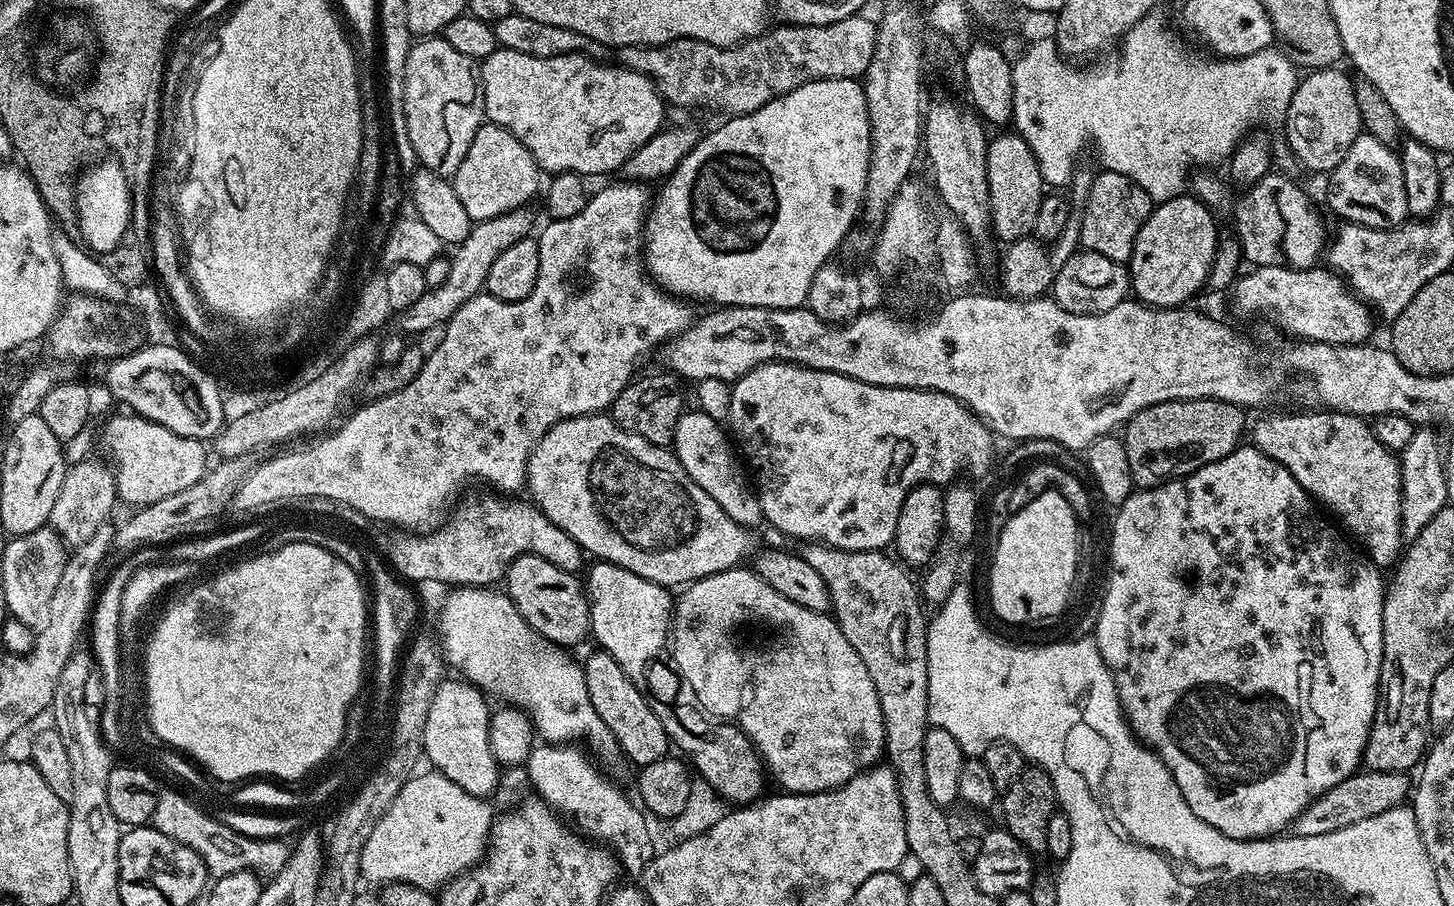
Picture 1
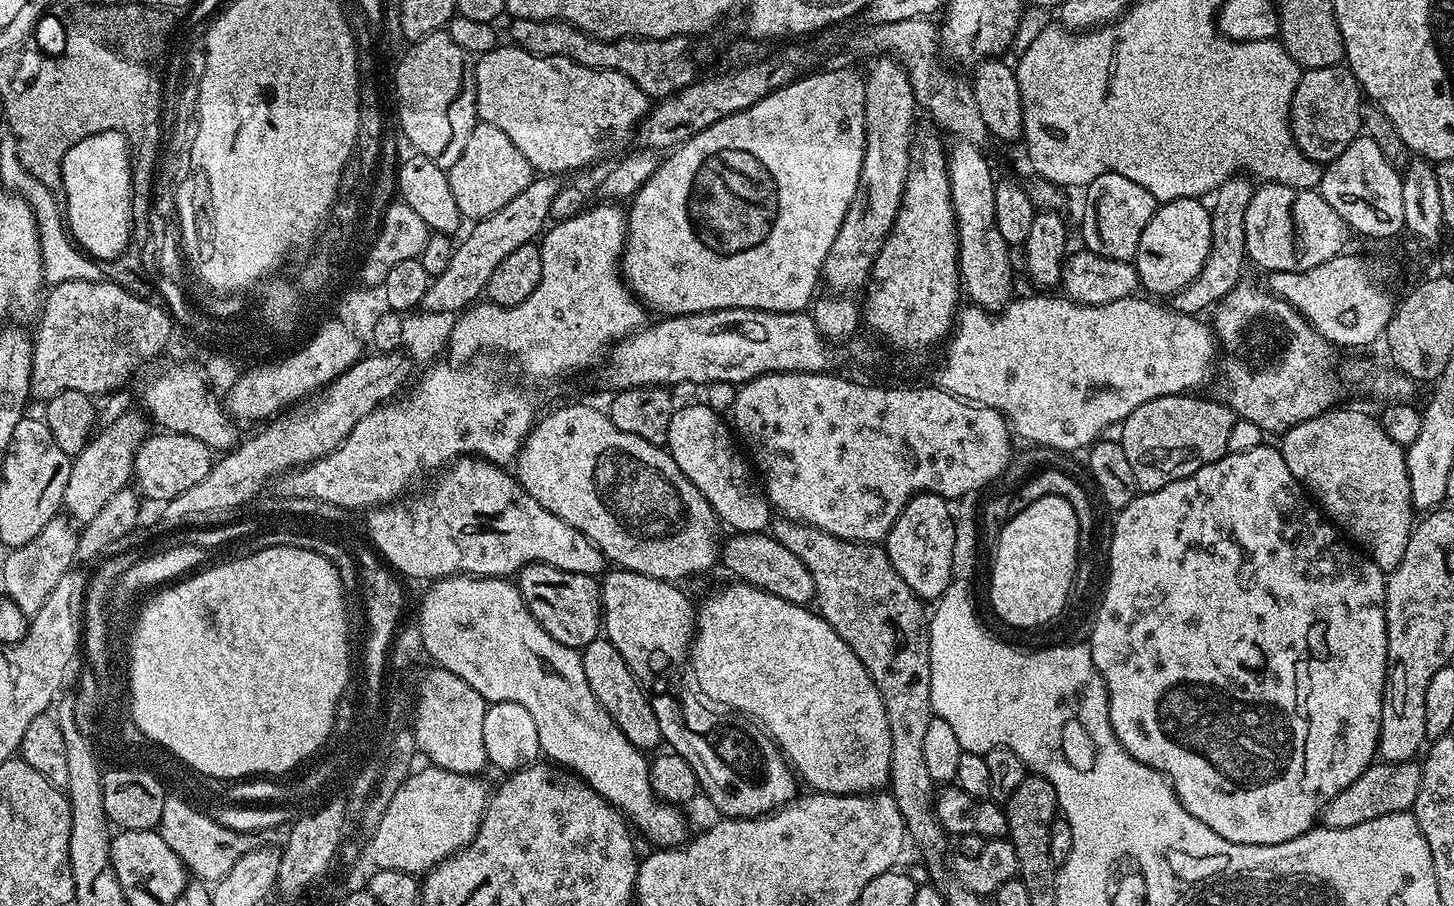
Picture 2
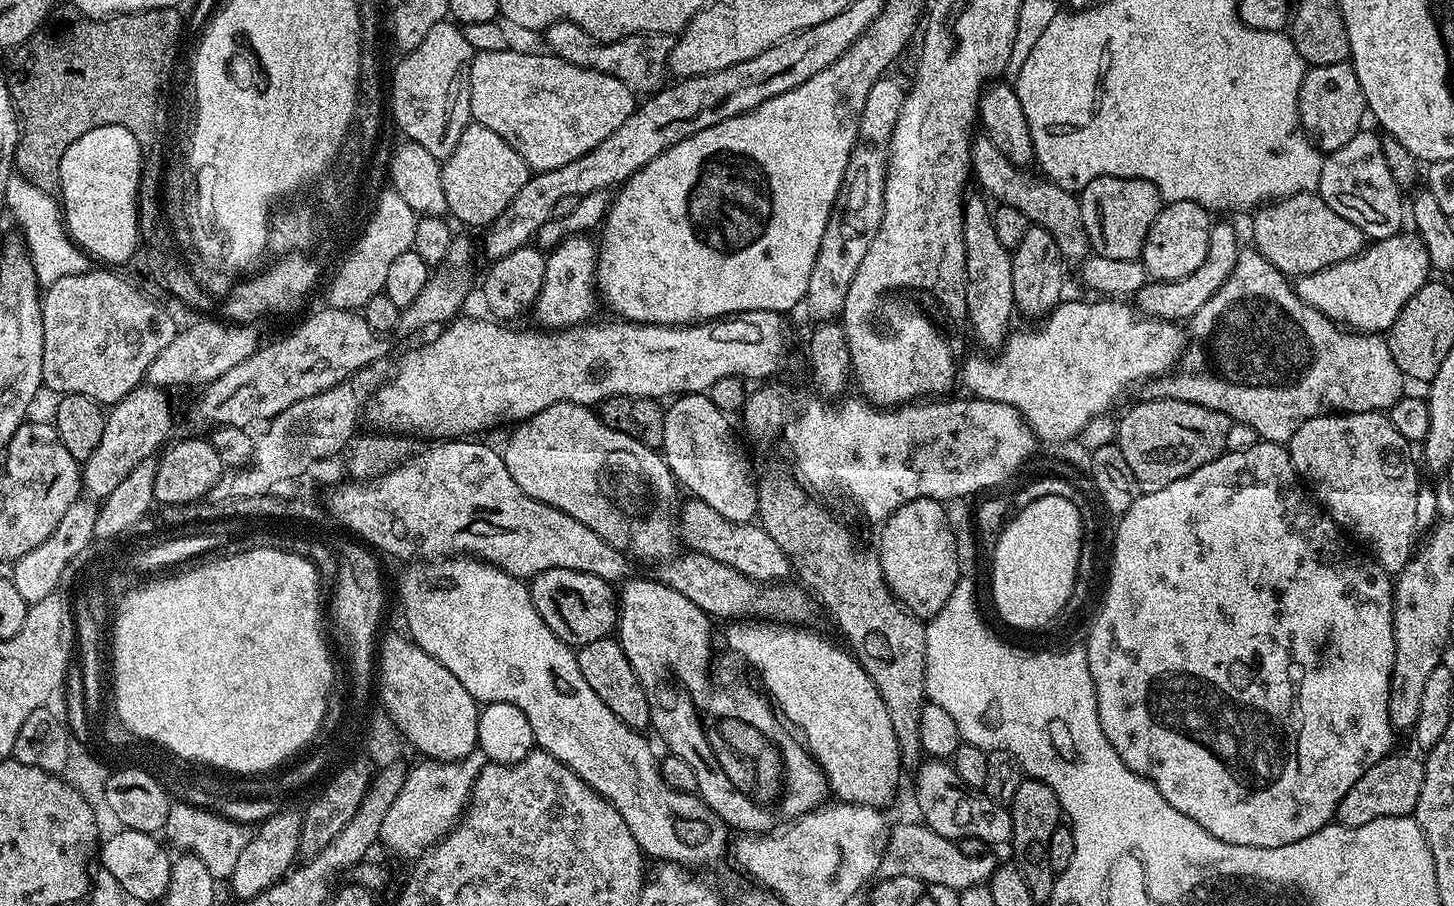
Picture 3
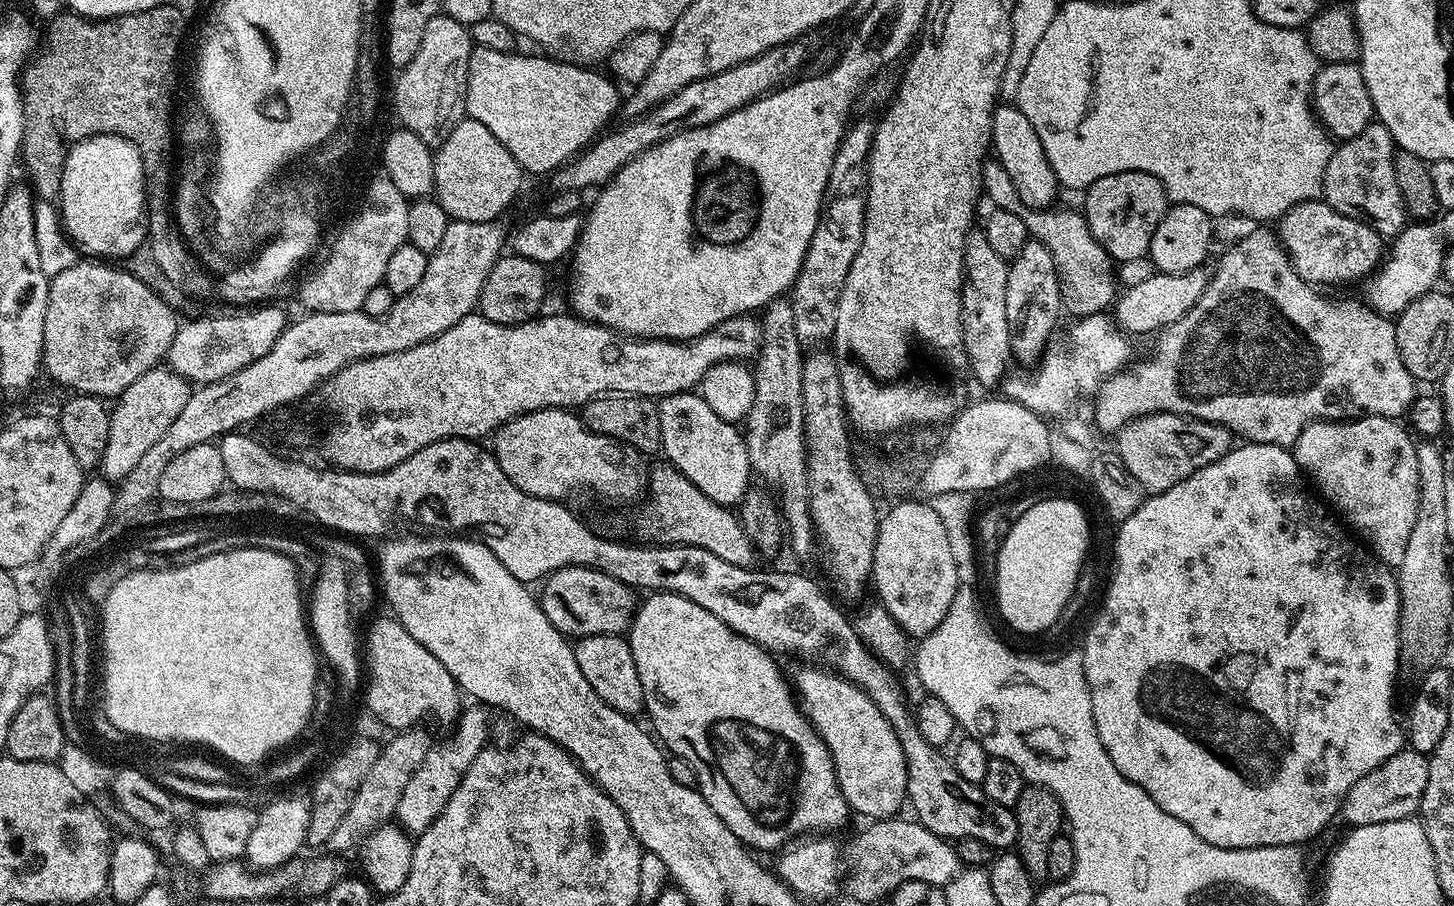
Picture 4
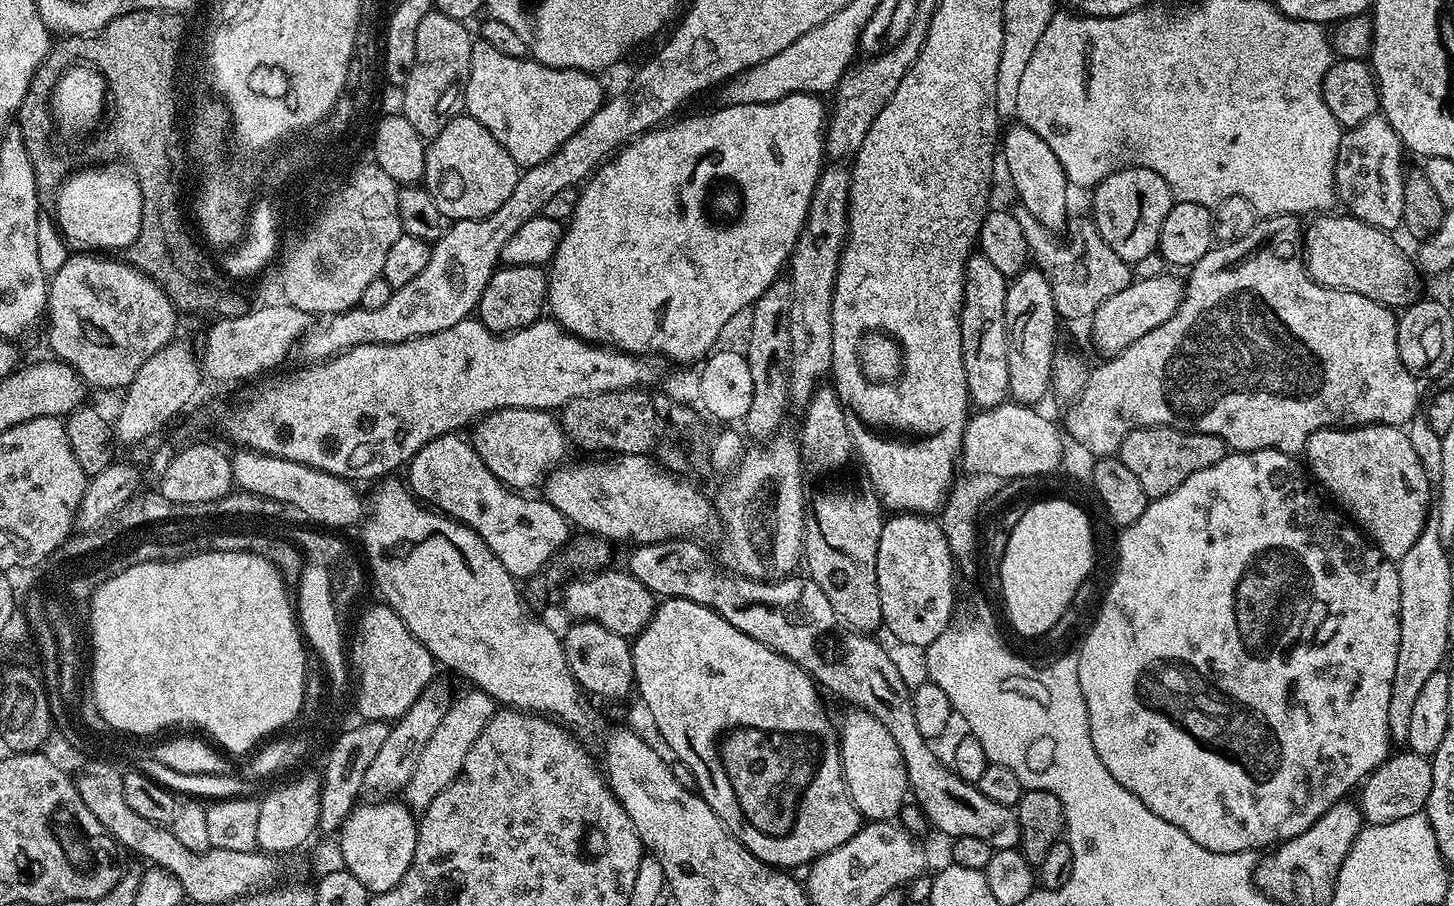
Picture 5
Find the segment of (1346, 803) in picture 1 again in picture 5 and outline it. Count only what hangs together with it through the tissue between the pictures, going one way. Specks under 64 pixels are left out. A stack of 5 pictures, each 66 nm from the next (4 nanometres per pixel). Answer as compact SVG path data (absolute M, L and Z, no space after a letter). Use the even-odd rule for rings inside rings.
M1400 750L1389 755L1384 763L1371 772L1359 789L1360 813L1368 824L1398 822L1398 818L1419 816L1427 809L1432 781L1432 761L1429 757L1411 750Z

